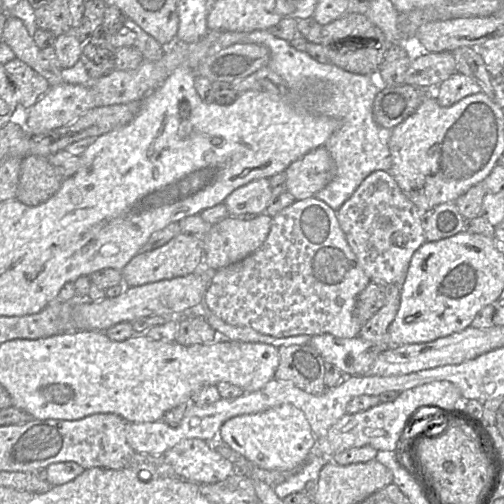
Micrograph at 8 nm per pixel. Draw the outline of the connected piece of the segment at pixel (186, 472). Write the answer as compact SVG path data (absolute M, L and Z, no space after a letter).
M201 439L182 440L163 456L178 478L199 485L215 484L235 474L233 464L215 449L215 444Z

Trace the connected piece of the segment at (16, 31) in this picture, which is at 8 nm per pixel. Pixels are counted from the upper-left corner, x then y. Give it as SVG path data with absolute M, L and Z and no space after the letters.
M8 16L5 22L2 41L4 41L14 52L15 57L26 63L35 72L42 75L51 85L60 84L60 75L55 75L46 70L39 63L39 51L33 37L29 35L23 22L13 16Z

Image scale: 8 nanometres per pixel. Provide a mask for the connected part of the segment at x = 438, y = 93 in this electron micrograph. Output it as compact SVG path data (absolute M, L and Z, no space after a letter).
M456 72L432 89L430 94L440 106L449 107L462 98L481 91L481 87L471 78Z

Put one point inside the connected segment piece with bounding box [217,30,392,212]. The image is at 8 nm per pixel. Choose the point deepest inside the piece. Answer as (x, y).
(359, 146)

